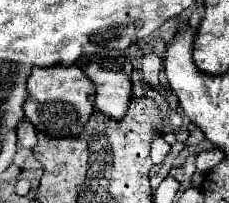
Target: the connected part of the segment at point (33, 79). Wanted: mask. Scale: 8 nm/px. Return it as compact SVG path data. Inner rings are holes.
M78 65L70 67L34 67L28 77L28 99L24 103L26 119L36 127L36 131L46 133L48 137L78 137L84 131L86 121L94 113L94 85L84 75Z

